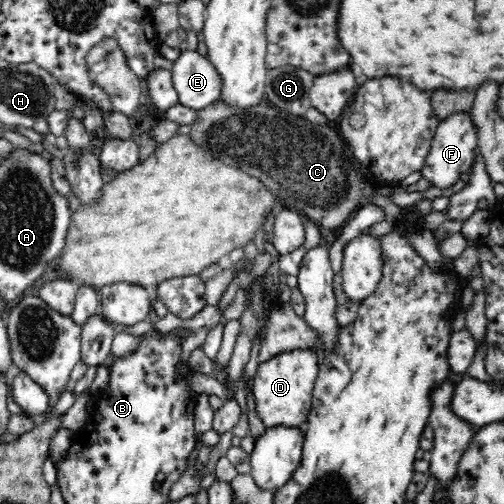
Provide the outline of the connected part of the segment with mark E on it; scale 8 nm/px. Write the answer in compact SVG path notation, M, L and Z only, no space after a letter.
M194 50L180 53L169 70L172 85L178 93L178 102L197 112L217 103L222 79L214 65Z

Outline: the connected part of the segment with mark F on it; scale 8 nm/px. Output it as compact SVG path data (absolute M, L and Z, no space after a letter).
M452 114L444 122L439 122L438 129L434 133L428 156L424 160L420 173L429 182L429 187L450 190L450 187L464 172L471 170L475 163L477 148L476 128L470 114Z

